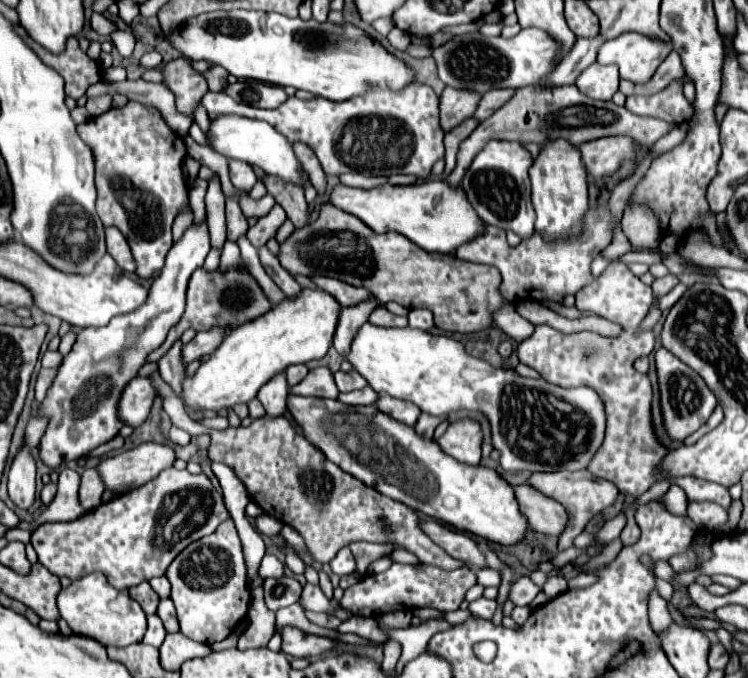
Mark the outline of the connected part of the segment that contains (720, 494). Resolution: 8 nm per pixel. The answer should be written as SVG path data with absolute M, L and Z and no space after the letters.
M674 478L670 482L676 482L678 486L682 486L690 500L714 500L722 508L728 508L732 502L728 488L714 482L706 482L698 478Z

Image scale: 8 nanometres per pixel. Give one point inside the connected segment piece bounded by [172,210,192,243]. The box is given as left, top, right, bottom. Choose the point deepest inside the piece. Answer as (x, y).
(180, 225)

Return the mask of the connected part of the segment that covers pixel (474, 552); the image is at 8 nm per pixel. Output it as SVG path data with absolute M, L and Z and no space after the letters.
M430 518L422 520L420 528L422 528L422 532L426 532L426 536L430 536L432 542L436 542L440 548L444 548L452 558L466 562L466 566L470 566L470 568L488 566L484 560L484 554L478 550L476 542L470 536L466 536L458 530L452 530L450 526L430 520Z

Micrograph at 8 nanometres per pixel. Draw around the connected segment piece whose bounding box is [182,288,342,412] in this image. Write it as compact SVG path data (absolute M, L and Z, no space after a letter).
M302 288L294 298L284 298L266 314L234 328L226 336L210 360L200 364L192 378L184 380L184 402L196 410L212 412L250 402L272 376L284 372L288 366L324 358L332 346L340 310L340 302L320 288Z

